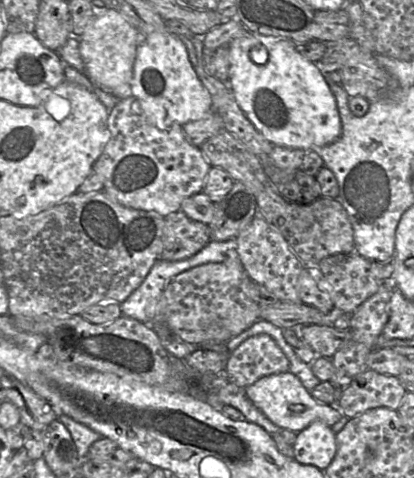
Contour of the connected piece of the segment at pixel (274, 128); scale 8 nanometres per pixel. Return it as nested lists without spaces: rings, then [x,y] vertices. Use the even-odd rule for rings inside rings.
[[[247,32],[247,35],[231,40],[228,48],[230,68],[227,84],[247,118],[274,146],[310,151],[329,145],[341,136],[342,124],[335,97],[321,70],[300,54],[295,42],[285,37],[253,36]],[[257,45],[264,45],[268,50],[269,59],[264,65],[258,65],[250,58],[251,50]]]

